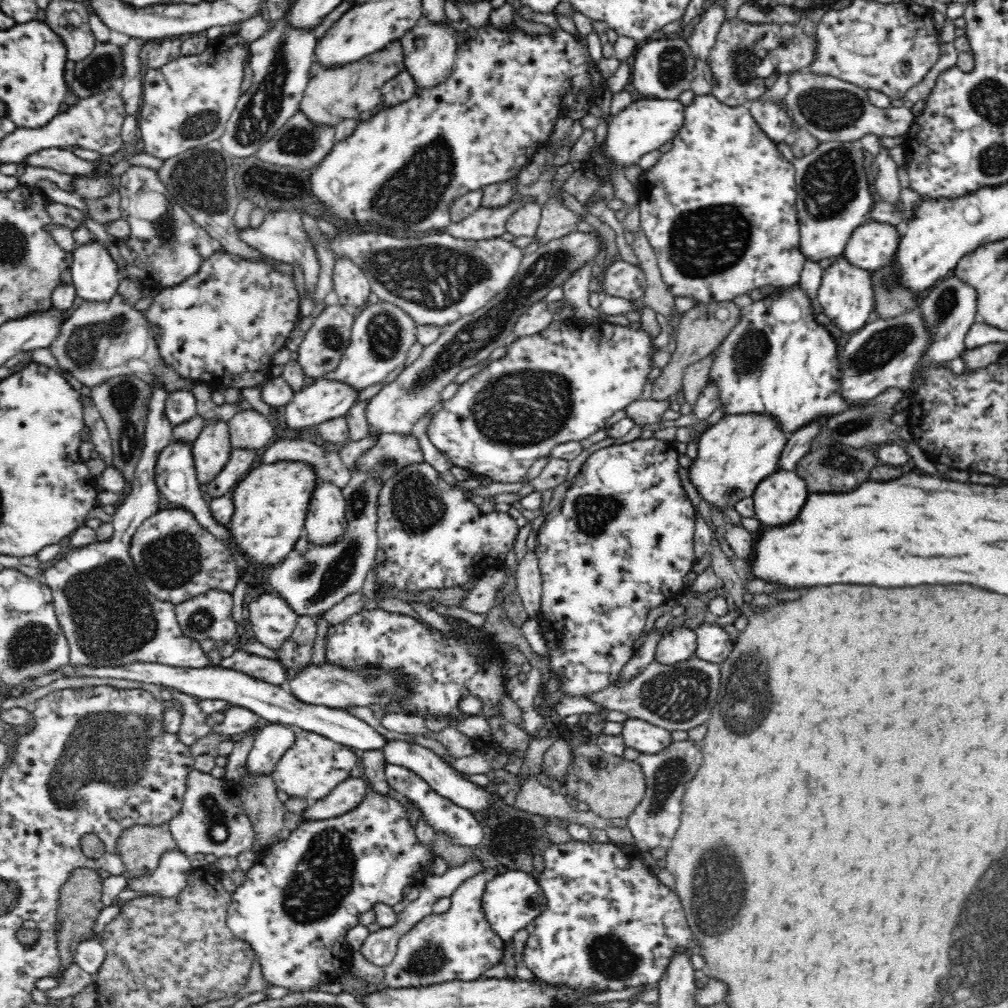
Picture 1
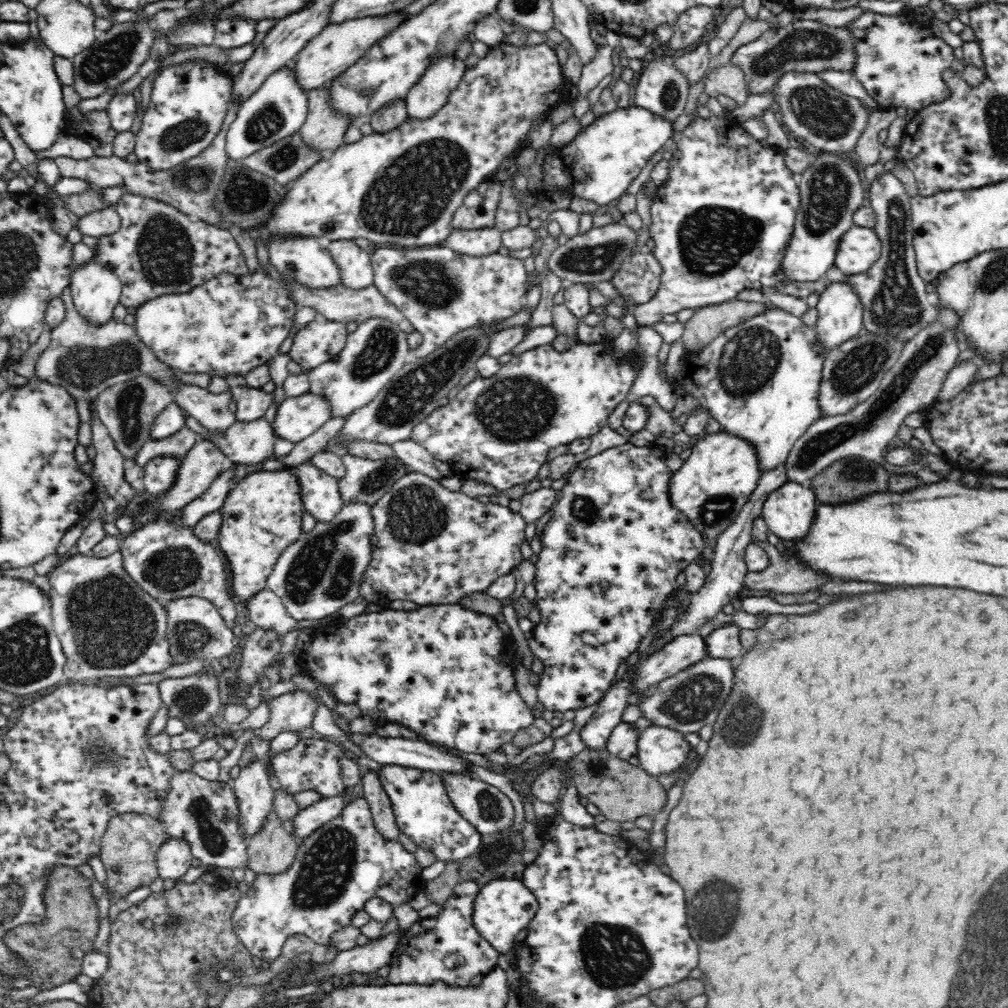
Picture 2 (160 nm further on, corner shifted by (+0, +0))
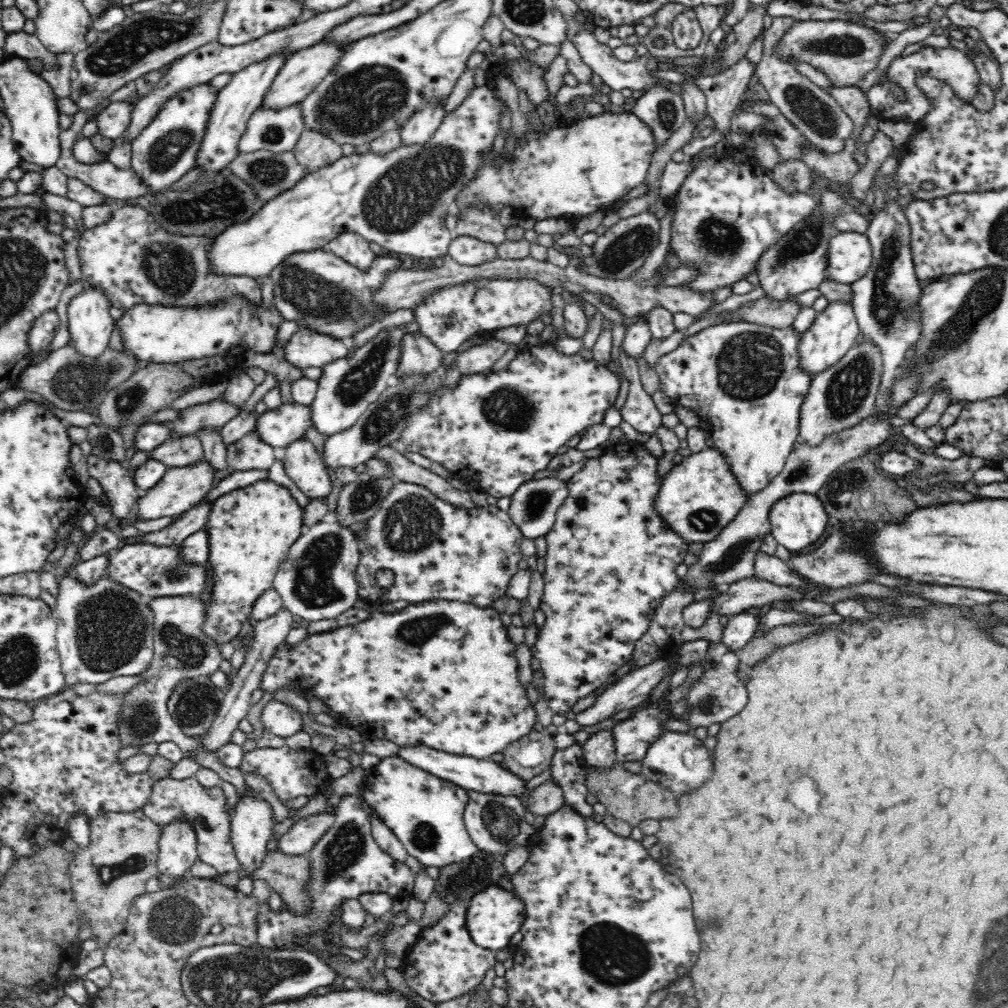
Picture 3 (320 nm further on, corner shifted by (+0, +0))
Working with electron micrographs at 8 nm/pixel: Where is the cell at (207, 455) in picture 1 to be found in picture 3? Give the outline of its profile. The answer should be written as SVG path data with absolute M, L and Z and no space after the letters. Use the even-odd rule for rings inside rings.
M206 460L187 467L168 467L158 484L148 489L146 495L139 497L131 520L156 520L164 516L179 516L189 511L213 488L213 478L214 467Z

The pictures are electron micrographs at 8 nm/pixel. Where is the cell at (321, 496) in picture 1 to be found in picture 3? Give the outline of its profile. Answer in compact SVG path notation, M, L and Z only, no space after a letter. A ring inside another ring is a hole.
M305 436L284 447L282 459L286 474L308 498L328 496L332 480L323 461L323 454Z

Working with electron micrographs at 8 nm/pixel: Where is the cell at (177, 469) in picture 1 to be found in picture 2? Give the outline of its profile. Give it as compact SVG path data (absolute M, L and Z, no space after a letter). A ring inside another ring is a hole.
M159 456L149 460L142 467L145 490L154 496L167 492L174 485L179 463L176 456Z

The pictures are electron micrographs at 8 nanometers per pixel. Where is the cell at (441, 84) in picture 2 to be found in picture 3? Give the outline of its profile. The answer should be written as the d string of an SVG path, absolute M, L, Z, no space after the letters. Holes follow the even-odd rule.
M426 105L421 111L414 113L398 130L401 144L412 146L428 142L443 123L443 118L442 105Z

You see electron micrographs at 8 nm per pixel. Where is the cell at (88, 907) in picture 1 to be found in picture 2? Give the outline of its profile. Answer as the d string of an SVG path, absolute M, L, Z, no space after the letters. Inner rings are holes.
M64 864L52 866L48 870L45 884L48 886L42 890L44 920L38 923L22 923L16 929L8 930L4 932L2 941L23 966L23 972L14 973L14 976L27 979L30 985L49 991L81 973L83 958L91 951L99 925L90 881L84 876L77 878L73 867L66 867Z

